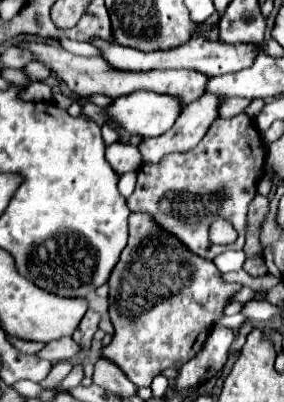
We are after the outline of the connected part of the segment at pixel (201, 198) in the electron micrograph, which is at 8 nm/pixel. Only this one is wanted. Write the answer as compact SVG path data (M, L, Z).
M245 112L229 120L217 118L193 150L169 154L159 164L143 166L139 170L137 188L127 198L127 206L131 212L147 212L161 230L173 234L181 244L189 246L193 254L215 260L221 252L229 250L229 246L213 246L207 238L207 230L211 222L227 214L239 234L231 250L243 248L247 206L253 194L257 194L259 178L265 176L265 156L267 144Z

